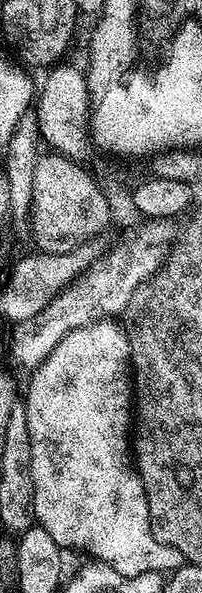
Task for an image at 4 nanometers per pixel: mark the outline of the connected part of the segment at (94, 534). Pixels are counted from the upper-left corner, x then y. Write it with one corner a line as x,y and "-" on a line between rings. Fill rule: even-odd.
100,321
83,325
81,328
67,333
65,337
54,347
46,359
36,367
28,377
29,392
25,395
23,406
25,409
25,420
31,437
31,477
33,478
34,493
34,517
36,522
57,543
58,547
70,547
71,549
87,553
90,551
94,560
103,562
108,567
113,567
119,573
127,577
135,577
143,573
172,573
180,567
186,566
183,553
179,549
168,547
159,543
151,533
149,514
147,513
147,497
141,484
141,477
137,473
134,456
131,454
131,412
135,407
135,387
131,382
131,364
129,361
129,342
125,336
124,326
115,325
113,321

